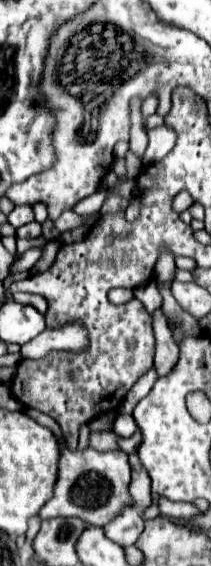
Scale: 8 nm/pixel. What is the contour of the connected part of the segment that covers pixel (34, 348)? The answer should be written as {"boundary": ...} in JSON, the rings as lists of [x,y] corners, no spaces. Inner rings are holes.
{"boundary":[[[70,321],[70,323],[64,323],[56,331],[46,329],[44,333],[40,333],[40,337],[22,345],[22,357],[24,359],[40,359],[40,357],[48,355],[50,351],[80,353],[86,347],[88,347],[86,327],[80,325],[80,321]]]}

